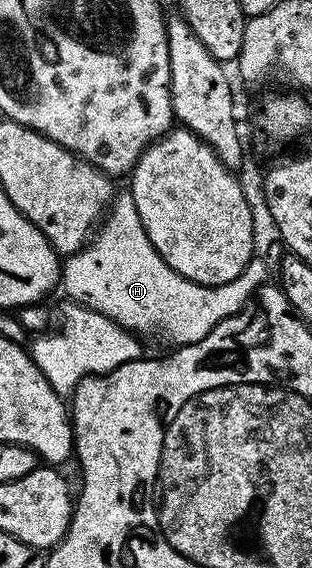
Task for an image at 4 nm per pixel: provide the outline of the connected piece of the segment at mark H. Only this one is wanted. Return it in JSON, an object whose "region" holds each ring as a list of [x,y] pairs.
{"region":[[[125,193],[114,198],[105,218],[101,220],[89,242],[64,260],[60,286],[63,291],[65,287],[65,295],[70,300],[105,315],[129,332],[141,337],[162,335],[167,342],[173,343],[169,345],[184,345],[203,341],[203,337],[207,337],[211,329],[219,325],[219,321],[239,313],[239,309],[243,309],[246,301],[257,292],[266,279],[264,265],[260,263],[260,258],[254,257],[247,269],[243,269],[243,273],[239,273],[235,281],[227,281],[227,285],[204,287],[195,281],[187,281],[182,275],[175,273],[175,269],[171,269],[171,265],[167,265],[163,257],[159,257],[155,245],[151,245],[151,237],[147,237],[147,229],[143,229],[143,221],[139,221],[139,209],[135,209],[132,194]]]}

